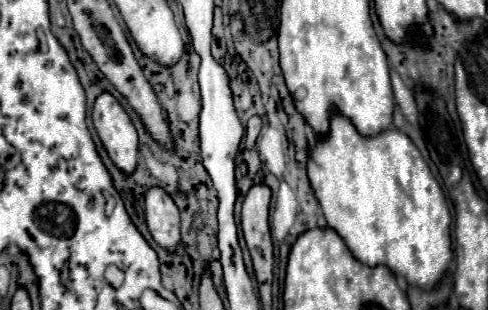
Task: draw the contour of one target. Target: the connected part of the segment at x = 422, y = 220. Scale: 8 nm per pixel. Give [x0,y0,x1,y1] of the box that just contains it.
[308,112,452,288]

